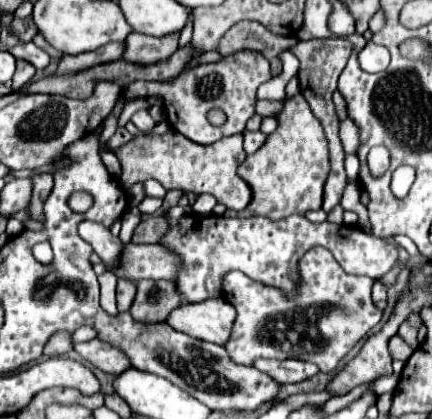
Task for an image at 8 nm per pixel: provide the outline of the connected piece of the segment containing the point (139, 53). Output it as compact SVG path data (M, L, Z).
M131 33L125 41L123 59L127 63L151 67L155 63L167 61L177 51L179 35L167 35L167 37L151 37L143 33Z

